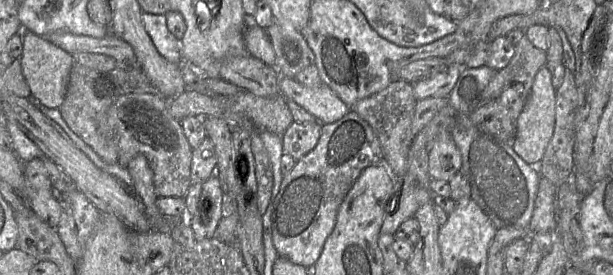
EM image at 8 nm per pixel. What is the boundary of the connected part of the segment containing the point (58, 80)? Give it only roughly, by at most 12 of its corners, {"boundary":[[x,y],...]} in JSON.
{"boundary":[[23,26],[20,61],[30,97],[64,101],[73,55]]}

